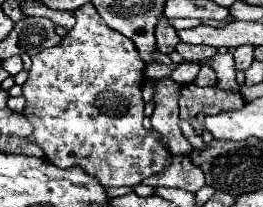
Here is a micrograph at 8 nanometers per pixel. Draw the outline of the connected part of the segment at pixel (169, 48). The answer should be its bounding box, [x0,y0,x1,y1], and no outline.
[155,17,179,55]

